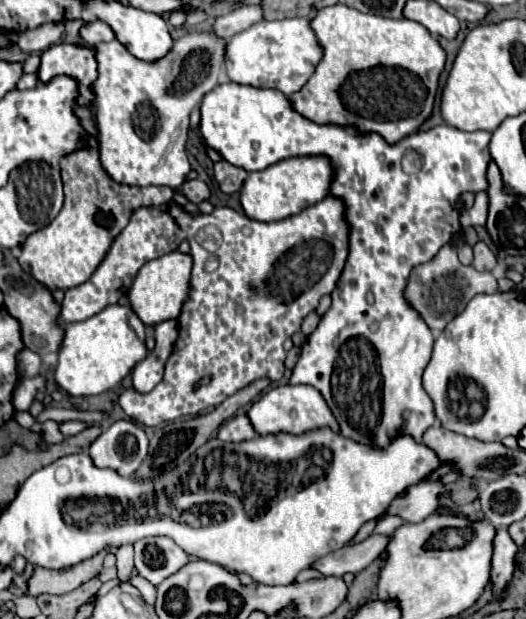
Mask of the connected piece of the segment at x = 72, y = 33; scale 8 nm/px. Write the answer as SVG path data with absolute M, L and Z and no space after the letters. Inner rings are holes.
M66 21L64 25L66 25L66 41L68 43L84 43L84 41L80 41L80 35L78 35L82 21Z

